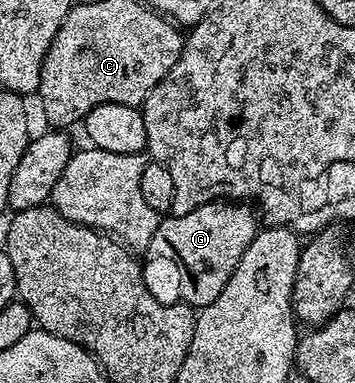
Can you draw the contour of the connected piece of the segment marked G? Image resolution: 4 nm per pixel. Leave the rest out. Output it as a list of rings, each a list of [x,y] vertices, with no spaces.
[[[224,199],[211,201],[209,205],[198,207],[186,215],[165,216],[158,223],[158,231],[154,231],[154,235],[150,239],[146,256],[154,268],[160,269],[162,276],[169,277],[176,284],[176,289],[180,292],[179,300],[183,304],[203,307],[214,303],[214,299],[218,299],[218,295],[222,295],[222,287],[226,287],[226,279],[230,279],[230,275],[234,275],[234,267],[238,267],[238,259],[242,259],[242,251],[246,251],[246,247],[250,247],[257,232],[258,217],[251,204],[229,203]]]

